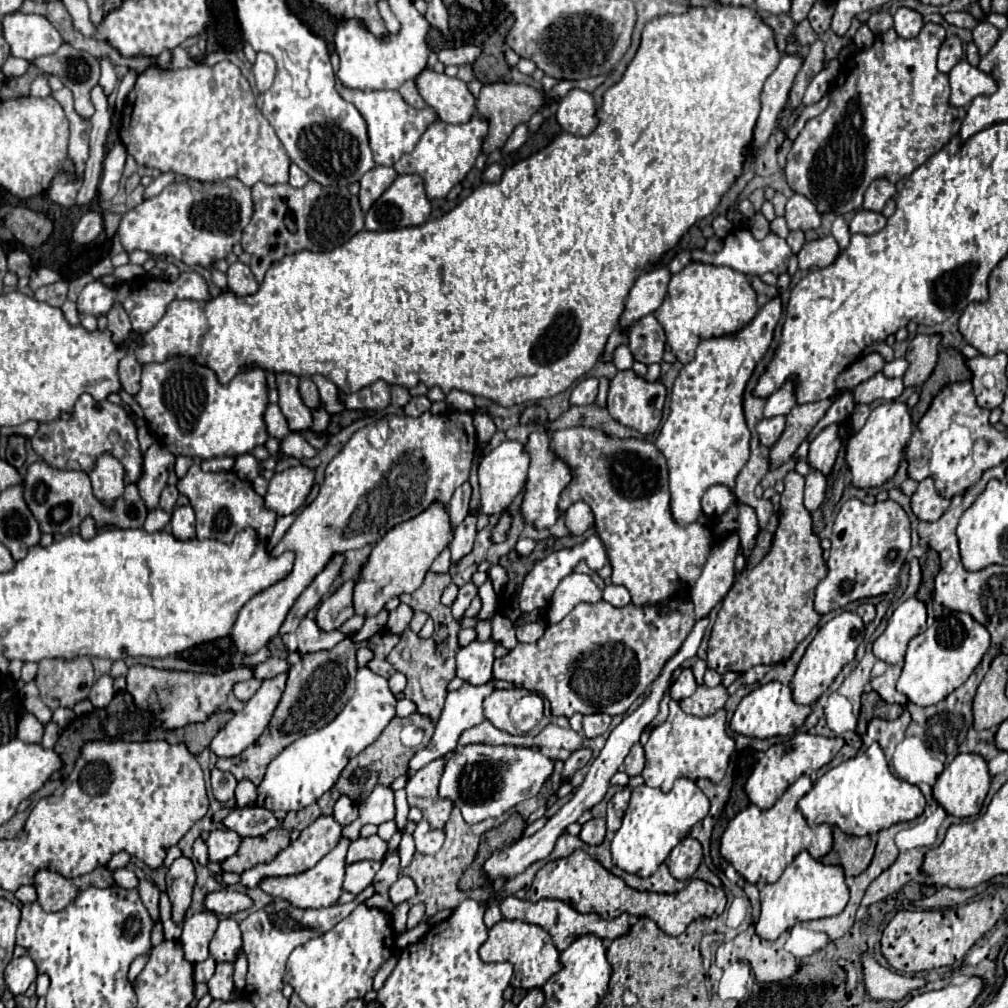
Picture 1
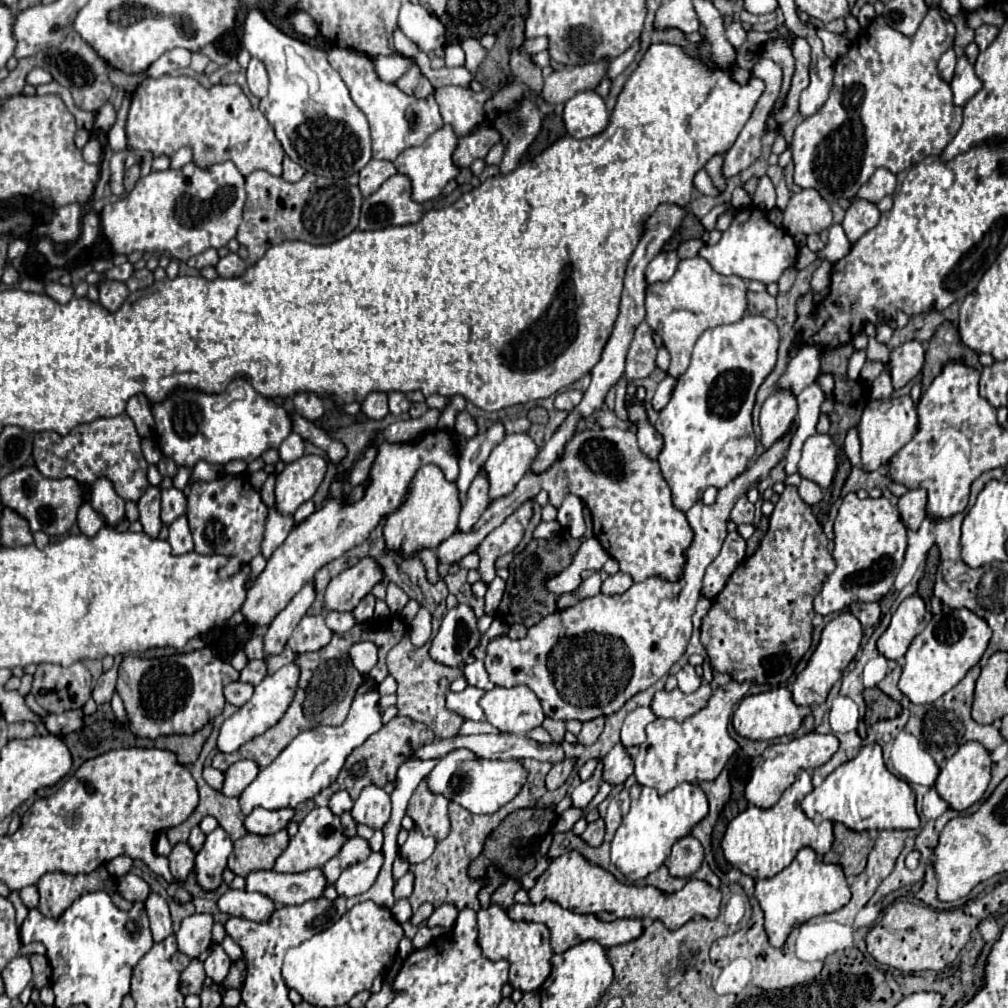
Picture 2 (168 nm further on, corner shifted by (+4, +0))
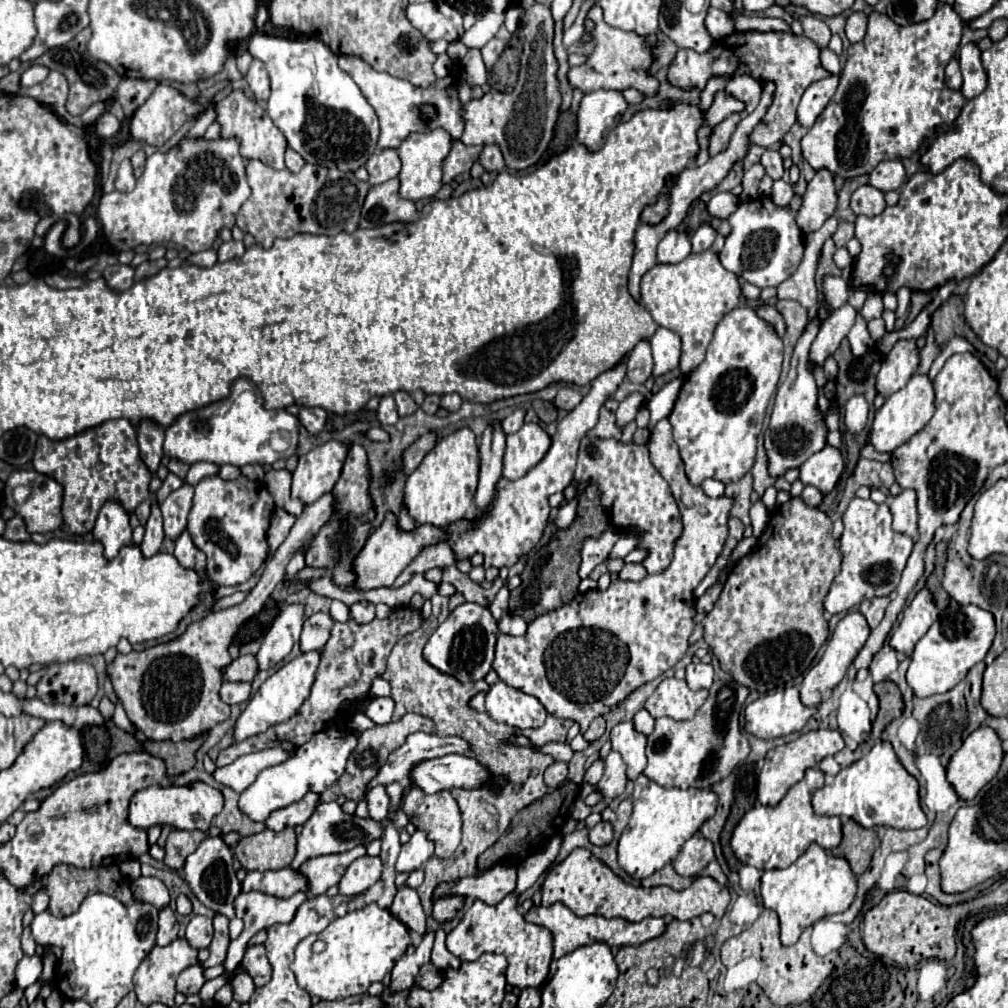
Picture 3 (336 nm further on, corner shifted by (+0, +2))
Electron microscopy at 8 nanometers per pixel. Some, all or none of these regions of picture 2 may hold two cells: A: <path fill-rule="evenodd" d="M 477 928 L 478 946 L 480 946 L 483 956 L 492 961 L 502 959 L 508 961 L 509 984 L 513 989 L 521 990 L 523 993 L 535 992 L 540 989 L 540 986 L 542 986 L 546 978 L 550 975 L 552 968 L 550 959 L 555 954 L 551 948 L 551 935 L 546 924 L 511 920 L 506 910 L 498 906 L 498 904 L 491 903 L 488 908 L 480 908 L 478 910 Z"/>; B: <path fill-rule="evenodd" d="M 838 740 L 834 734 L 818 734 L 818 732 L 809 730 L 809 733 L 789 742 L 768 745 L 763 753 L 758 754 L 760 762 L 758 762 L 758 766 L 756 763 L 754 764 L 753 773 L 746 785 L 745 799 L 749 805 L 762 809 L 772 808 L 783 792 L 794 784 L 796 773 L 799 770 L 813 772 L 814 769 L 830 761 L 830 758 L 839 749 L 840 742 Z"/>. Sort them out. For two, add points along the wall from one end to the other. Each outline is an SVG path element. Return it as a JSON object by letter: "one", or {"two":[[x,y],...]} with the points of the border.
{"A":"one","B":"one"}

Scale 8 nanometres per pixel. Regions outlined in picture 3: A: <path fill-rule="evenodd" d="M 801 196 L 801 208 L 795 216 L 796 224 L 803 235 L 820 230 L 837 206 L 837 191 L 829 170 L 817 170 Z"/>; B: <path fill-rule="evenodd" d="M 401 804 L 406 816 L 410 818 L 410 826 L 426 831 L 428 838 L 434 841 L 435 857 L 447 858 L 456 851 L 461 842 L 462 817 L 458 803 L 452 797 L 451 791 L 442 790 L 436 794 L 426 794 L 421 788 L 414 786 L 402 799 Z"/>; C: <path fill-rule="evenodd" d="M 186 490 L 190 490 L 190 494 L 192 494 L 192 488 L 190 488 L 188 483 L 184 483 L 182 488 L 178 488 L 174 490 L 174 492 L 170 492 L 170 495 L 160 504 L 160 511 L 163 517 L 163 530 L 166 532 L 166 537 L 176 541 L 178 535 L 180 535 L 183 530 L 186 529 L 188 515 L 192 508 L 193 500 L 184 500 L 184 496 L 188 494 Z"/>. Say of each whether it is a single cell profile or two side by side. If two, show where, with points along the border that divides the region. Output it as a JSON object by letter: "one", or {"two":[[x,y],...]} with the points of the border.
{"A":"one","B":"one","C":"one"}

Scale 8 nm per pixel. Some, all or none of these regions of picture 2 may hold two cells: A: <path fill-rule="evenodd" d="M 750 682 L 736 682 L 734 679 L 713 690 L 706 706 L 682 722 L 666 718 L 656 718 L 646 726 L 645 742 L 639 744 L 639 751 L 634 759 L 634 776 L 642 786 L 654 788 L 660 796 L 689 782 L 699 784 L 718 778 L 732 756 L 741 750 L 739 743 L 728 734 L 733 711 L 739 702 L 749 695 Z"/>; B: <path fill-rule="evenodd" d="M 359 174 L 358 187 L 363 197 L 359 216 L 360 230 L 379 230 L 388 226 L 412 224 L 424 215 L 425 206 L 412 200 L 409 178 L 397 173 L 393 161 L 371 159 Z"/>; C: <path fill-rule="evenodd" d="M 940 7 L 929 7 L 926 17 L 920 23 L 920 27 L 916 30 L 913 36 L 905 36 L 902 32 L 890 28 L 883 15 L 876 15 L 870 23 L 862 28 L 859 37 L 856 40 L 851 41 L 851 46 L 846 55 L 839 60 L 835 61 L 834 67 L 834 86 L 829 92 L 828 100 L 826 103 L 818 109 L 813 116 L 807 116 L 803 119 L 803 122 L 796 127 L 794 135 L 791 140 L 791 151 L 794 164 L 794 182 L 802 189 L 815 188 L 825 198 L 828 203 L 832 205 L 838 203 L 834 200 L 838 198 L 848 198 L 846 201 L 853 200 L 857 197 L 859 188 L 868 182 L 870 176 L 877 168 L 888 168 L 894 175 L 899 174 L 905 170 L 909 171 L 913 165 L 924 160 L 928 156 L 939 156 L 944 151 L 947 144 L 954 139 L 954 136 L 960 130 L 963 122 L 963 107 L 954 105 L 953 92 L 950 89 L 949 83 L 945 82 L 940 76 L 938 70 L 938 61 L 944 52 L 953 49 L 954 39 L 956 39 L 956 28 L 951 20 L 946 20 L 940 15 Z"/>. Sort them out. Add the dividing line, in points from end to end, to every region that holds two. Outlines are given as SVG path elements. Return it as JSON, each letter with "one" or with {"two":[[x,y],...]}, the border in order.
{"A":"one","B":{"two":[[396,173],[388,177],[370,195],[363,199]]},"C":"one"}

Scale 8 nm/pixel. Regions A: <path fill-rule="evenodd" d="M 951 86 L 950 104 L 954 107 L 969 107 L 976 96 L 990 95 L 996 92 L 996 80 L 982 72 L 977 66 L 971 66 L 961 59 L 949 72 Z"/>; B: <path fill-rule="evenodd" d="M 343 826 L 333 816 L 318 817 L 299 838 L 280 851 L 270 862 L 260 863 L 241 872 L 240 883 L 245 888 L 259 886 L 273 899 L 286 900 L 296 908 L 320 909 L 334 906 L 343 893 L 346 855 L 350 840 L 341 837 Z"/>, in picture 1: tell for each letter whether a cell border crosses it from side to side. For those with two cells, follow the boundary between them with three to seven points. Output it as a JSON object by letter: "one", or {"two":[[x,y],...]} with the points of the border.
{"A":"one","B":{"two":[[341,837],[328,853],[308,869],[290,875],[265,877],[259,885]]}}

